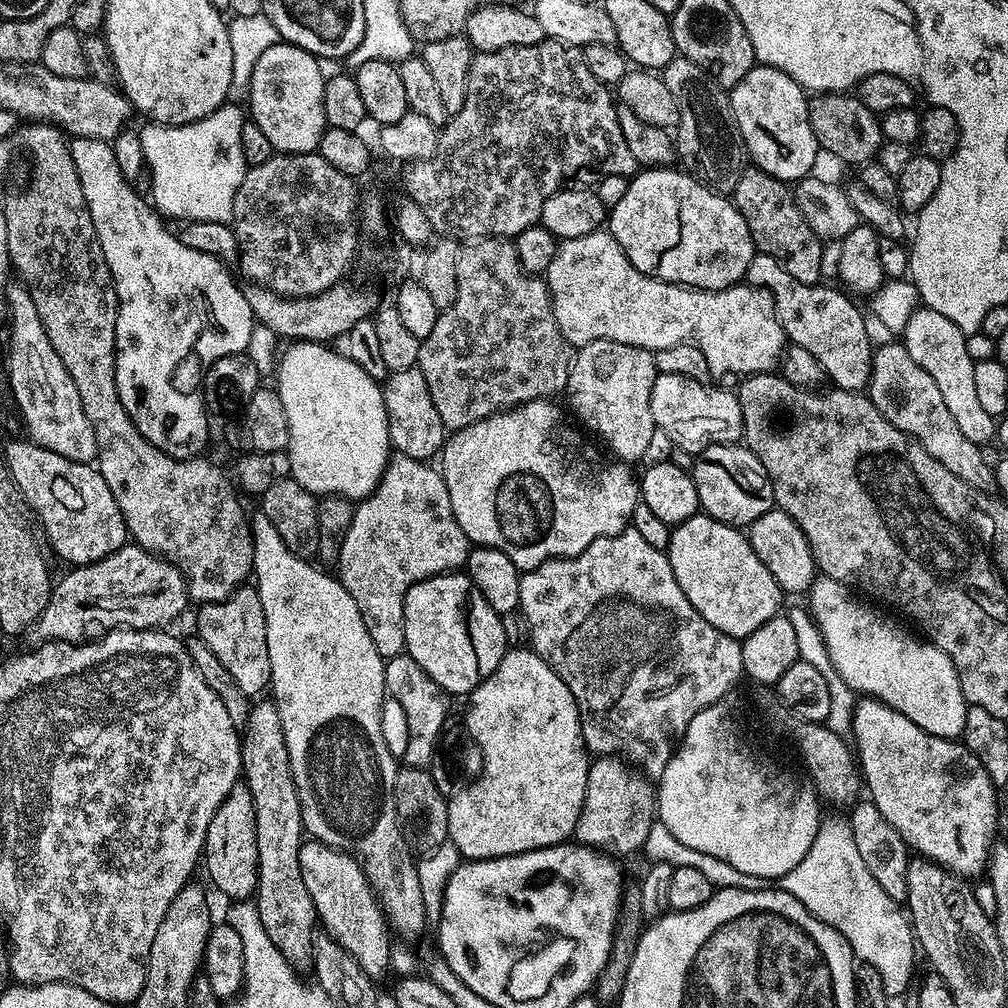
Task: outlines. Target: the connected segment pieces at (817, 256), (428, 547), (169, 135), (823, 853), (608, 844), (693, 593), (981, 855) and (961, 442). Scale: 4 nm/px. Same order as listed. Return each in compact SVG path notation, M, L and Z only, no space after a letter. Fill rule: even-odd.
M748 166L738 178L734 190L730 193L730 199L742 214L742 218L746 218L746 226L759 255L774 258L774 262L778 262L778 266L782 266L782 270L786 270L792 280L803 284L821 283L820 271L826 262L826 252L818 252L818 245L822 243L819 236L808 236L802 224L806 222L806 218L798 216L798 210L794 210L796 198L793 189L785 181L766 174L761 168ZM796 244L802 244L802 248ZM792 250L802 250L802 256L790 256L794 254Z
M402 455L389 459L388 467L376 489L363 498L365 500L361 504L359 502L355 505L353 521L350 522L344 539L338 544L338 579L357 603L365 620L366 630L374 642L374 650L378 650L381 658L399 656L405 651L404 603L410 586L428 580L431 576L442 576L446 572L463 569L468 563L470 541L466 534L462 534L458 518L454 518L454 506L450 506L450 494L446 490L444 477L431 463Z
M225 102L221 108L214 110L206 118L189 124L169 126L148 122L145 123L144 129L139 129L138 135L145 154L144 162L147 171L150 174L152 171L150 200L165 217L173 216L176 222L201 220L228 224L231 221L234 198L238 194L238 186L242 186L242 178L246 171L242 154L242 126L246 123L246 112L243 107L240 109L240 106L236 102Z
M821 823L818 834L802 862L782 878L782 891L793 896L811 916L833 928L852 947L853 957L875 969L889 998L903 997L912 980L912 963L918 960L918 945L909 917L874 882L866 862L854 846L851 823Z
M615 756L593 759L588 766L586 798L576 823L575 839L584 847L612 858L639 853L646 842L646 834L650 834L650 826L658 816L658 800L653 785L651 788L647 783L651 784Z
M697 514L672 528L666 551L674 578L678 578L682 594L690 598L690 606L710 626L722 630L722 634L737 638L749 636L781 611L778 582L766 570L762 558L754 554L752 543L739 527L723 524L707 514Z
M860 698L855 701L852 710L850 736L854 741L854 752L858 757L858 767L862 773L863 783L866 785L867 795L872 803L878 806L878 810L882 810L882 818L886 818L886 822L890 822L890 826L894 826L894 830L898 830L898 834L903 838L909 849L925 860L933 860L935 864L942 865L961 878L975 877L975 872L983 873L986 868L990 845L994 840L992 835L996 832L996 792L998 792L998 788L997 785L990 782L984 767L978 762L978 758L974 758L974 754L970 754L968 747L959 739L943 740L941 736L926 734L918 726L914 726L912 716L898 714L889 704L883 704L880 700L871 698Z
M903 343L884 344L872 353L872 373L868 379L866 395L872 405L890 421L899 432L926 449L934 459L942 464L950 473L969 484L970 487L983 489L994 480L994 472L984 461L981 445L970 442L962 430L958 430L958 422L950 415L945 400L938 390L934 378L910 358Z

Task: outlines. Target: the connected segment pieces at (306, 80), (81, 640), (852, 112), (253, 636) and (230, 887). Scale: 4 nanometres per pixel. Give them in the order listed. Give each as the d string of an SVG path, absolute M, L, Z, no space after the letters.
M283 42L270 46L270 50L266 50L262 54L262 58L258 58L252 81L248 87L246 104L249 104L247 107L250 109L251 123L262 126L266 138L270 138L270 146L277 153L302 154L319 149L324 129L328 127L326 110L322 110L326 72L323 72L320 67L322 64L317 57L311 56L309 52L298 46Z
M135 542L125 543L123 548L119 548L114 554L110 554L106 558L102 558L98 562L93 564L82 564L76 567L73 567L72 572L65 574L61 580L57 579L55 581L52 593L50 598L46 602L46 606L42 610L42 614L35 620L28 629L26 633L26 639L29 640L29 645L39 646L41 644L49 643L53 640L61 640L67 644L87 644L93 640L98 640L100 637L105 636L107 632L113 632L116 628L155 628L157 630L163 629L165 626L168 626L168 623L171 620L176 620L184 611L187 610L188 604L190 605L190 595L188 593L188 581L184 573L176 567L175 564L172 564L171 561L165 560L163 556L155 552L147 552L145 548L141 548L139 544Z
M816 94L811 97L808 113L810 126L814 130L814 138L821 149L824 148L832 156L837 156L844 164L863 166L871 164L880 155L880 148L886 143L884 131L880 129L881 117L871 112L859 98L852 94Z
M255 587L235 588L225 600L215 600L212 604L201 603L199 608L195 631L200 639L210 646L210 650L214 650L218 662L230 670L230 678L234 678L238 690L242 690L249 698L259 697L259 692L269 687L272 675L270 650L266 650L266 618Z
M237 782L230 794L218 806L210 826L206 830L206 842L202 853L202 868L208 871L212 884L221 897L232 902L244 902L253 895L258 882L256 863L258 862L258 838L256 837L256 807L247 783Z

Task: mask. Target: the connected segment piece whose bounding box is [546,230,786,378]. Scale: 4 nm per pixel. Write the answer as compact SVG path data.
M607 230L559 241L554 262L550 262L546 273L546 283L552 296L554 318L565 340L572 346L583 346L595 340L613 340L655 350L687 343L698 346L698 350L706 354L706 362L717 377L733 372L736 378L771 373L786 347L786 337L776 320L772 295L768 292L753 290L748 286L706 292L685 288L682 284L667 284L654 276L644 276L632 265L630 258L626 258L622 246L618 246L612 233Z

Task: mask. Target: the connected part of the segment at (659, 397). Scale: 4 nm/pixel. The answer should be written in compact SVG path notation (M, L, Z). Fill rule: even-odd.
M678 374L657 375L650 394L650 410L657 429L665 432L675 447L699 454L715 444L735 444L743 437L742 410L737 393L712 387L711 383L694 382Z

